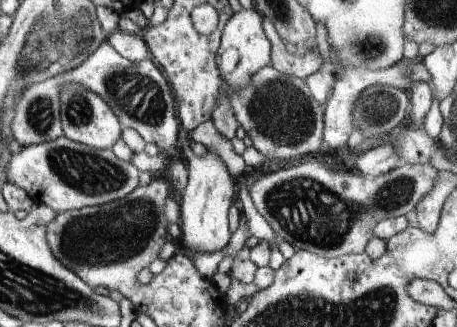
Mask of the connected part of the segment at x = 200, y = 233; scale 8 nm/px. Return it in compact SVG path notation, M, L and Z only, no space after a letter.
M185 151L185 157L189 159L189 184L185 193L178 199L181 229L179 238L183 247L191 253L219 252L231 241L230 212L233 205L238 203L236 177L229 173L227 163L215 151L209 151L205 157L197 157L193 151Z

